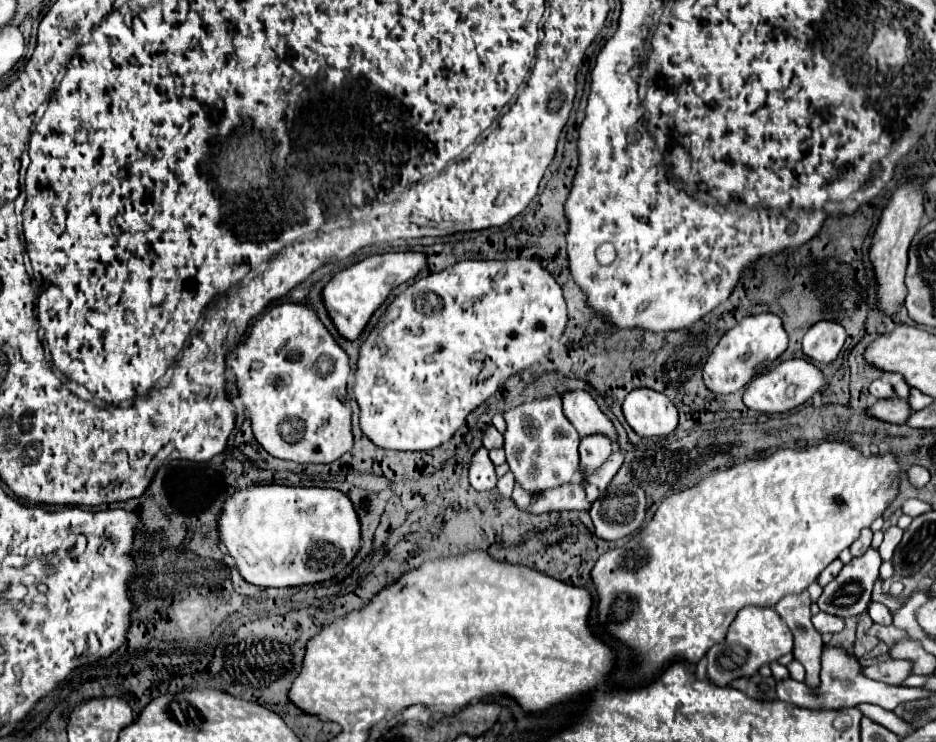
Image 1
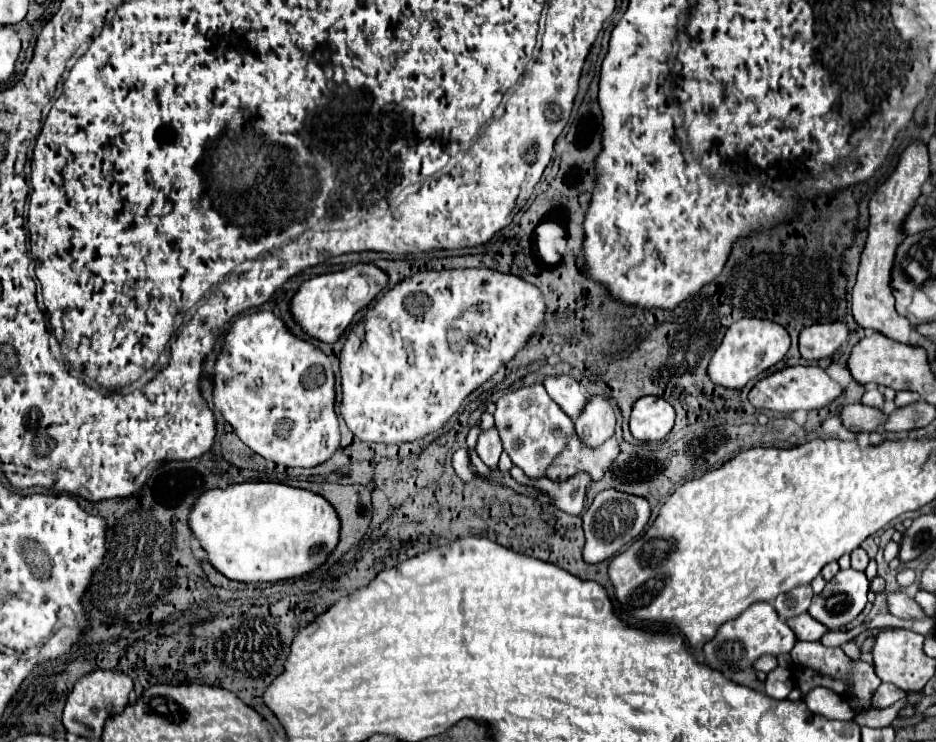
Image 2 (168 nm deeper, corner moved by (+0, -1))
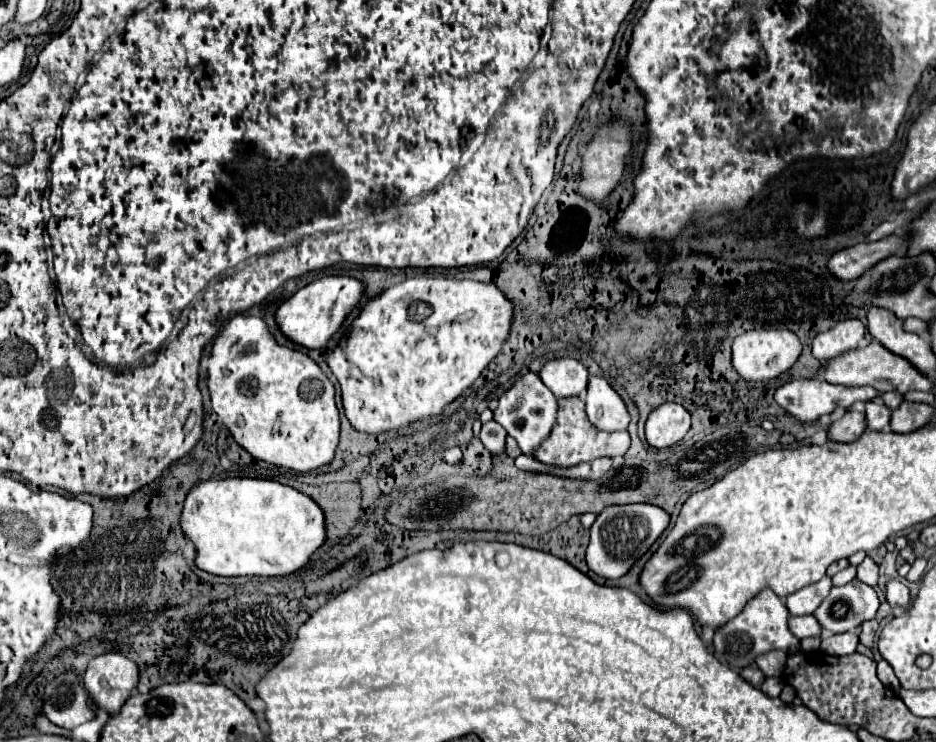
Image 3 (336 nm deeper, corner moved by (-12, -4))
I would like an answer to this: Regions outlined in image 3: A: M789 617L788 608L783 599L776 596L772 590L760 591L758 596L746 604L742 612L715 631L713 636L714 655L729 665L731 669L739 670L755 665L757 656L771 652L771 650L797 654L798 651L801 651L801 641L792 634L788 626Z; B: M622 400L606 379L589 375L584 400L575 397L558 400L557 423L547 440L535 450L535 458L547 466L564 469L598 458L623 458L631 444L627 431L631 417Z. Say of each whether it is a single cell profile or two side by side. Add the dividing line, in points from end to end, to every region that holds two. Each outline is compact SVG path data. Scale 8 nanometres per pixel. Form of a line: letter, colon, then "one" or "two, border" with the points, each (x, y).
A: one
B: two, border (584, 400), (585, 414), (595, 427), (601, 430), (626, 430)

